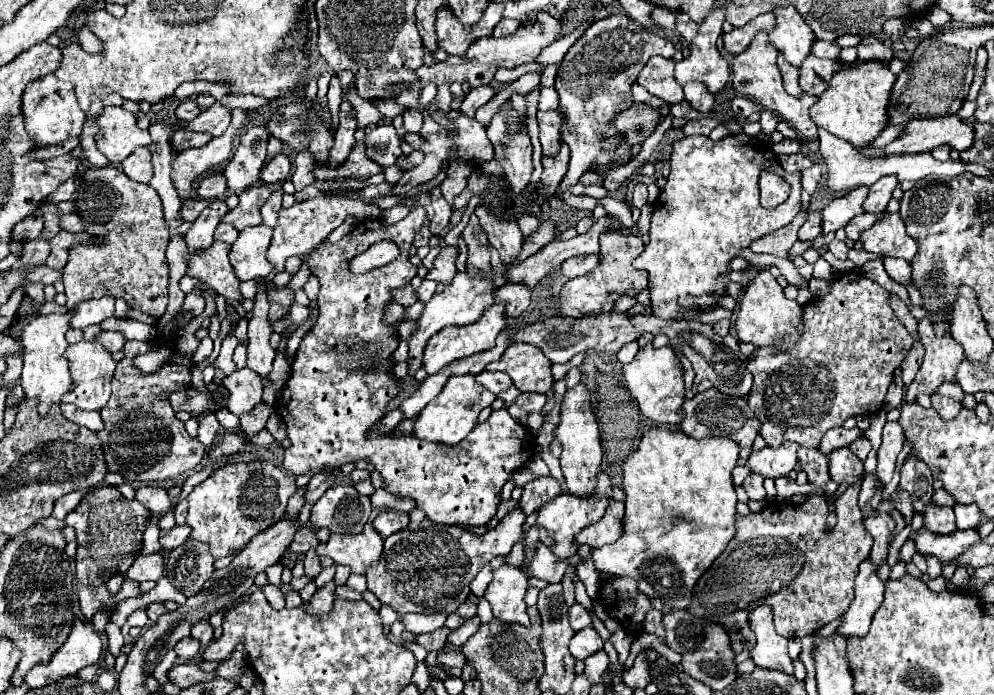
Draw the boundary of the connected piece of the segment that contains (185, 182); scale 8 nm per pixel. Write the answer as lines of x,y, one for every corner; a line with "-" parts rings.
235,108
231,112
231,124
225,130
223,136
209,140
209,144
201,146
201,148
187,148
175,154
173,162
171,162
171,180
173,186
181,198
181,202
185,200
193,200
193,192
195,192
195,184
209,174
209,170
217,168
219,164
229,160
229,154
233,150
233,140
235,136
243,130
243,126
251,120
251,112
243,110
243,108

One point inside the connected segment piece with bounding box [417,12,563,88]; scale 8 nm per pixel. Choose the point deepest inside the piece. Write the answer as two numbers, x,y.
484,57

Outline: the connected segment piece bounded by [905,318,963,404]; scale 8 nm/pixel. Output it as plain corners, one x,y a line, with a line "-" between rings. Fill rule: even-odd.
929,318
919,322
919,336
925,346
925,358
915,380
905,392
907,404
915,404
919,394
931,396
943,382
955,380
957,364
963,358
961,346
951,338
949,332
945,332
943,338
935,336
935,324

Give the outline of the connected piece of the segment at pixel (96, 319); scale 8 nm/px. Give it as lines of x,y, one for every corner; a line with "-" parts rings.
103,296
101,300
85,300
85,304
79,304
75,310
75,316
71,320
71,328
85,328
91,324
99,324
105,318
111,318
115,312
115,300
109,296

